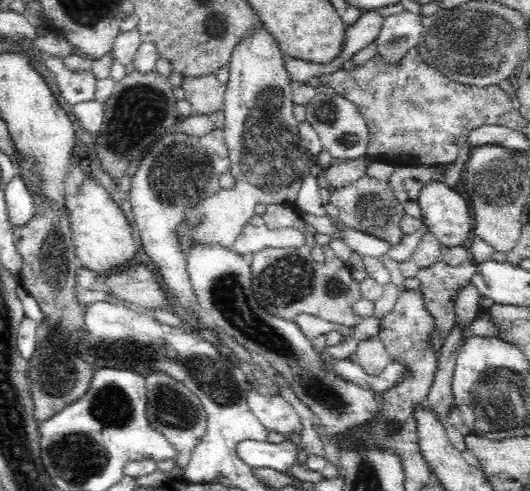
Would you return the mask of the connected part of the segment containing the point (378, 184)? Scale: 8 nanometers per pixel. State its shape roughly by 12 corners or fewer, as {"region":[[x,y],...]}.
{"region":[[365,175],[334,189],[345,226],[396,246],[405,210],[386,182]]}

